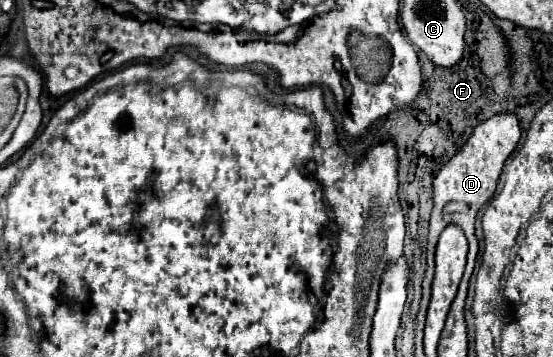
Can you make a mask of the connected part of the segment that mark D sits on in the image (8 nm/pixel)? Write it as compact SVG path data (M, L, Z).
M497 114L485 122L481 122L475 132L471 134L471 138L467 140L467 144L459 150L457 156L453 156L435 176L435 184L433 184L433 212L431 212L431 220L429 220L429 244L427 250L433 250L433 240L443 232L445 226L455 224L459 226L469 242L469 254L467 254L467 268L465 268L465 276L463 282L459 286L459 292L455 296L455 302L451 304L451 322L445 322L447 330L443 330L443 334L455 334L455 326L459 326L459 322L463 322L463 310L465 310L465 298L467 298L467 286L469 286L469 278L475 266L475 256L479 250L477 238L475 238L475 216L479 212L479 208L491 200L491 196L495 194L495 186L499 180L499 174L503 170L505 160L511 156L511 152L517 148L521 140L521 126L515 114Z

